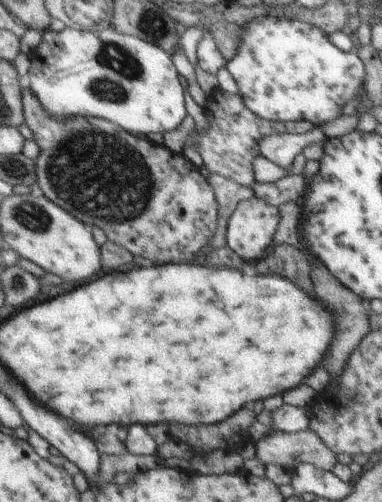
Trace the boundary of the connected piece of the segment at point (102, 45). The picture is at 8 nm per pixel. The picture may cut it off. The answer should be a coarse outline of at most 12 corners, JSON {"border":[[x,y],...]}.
{"border":[[51,28],[23,81],[53,118],[144,137],[186,118],[171,54]]}

